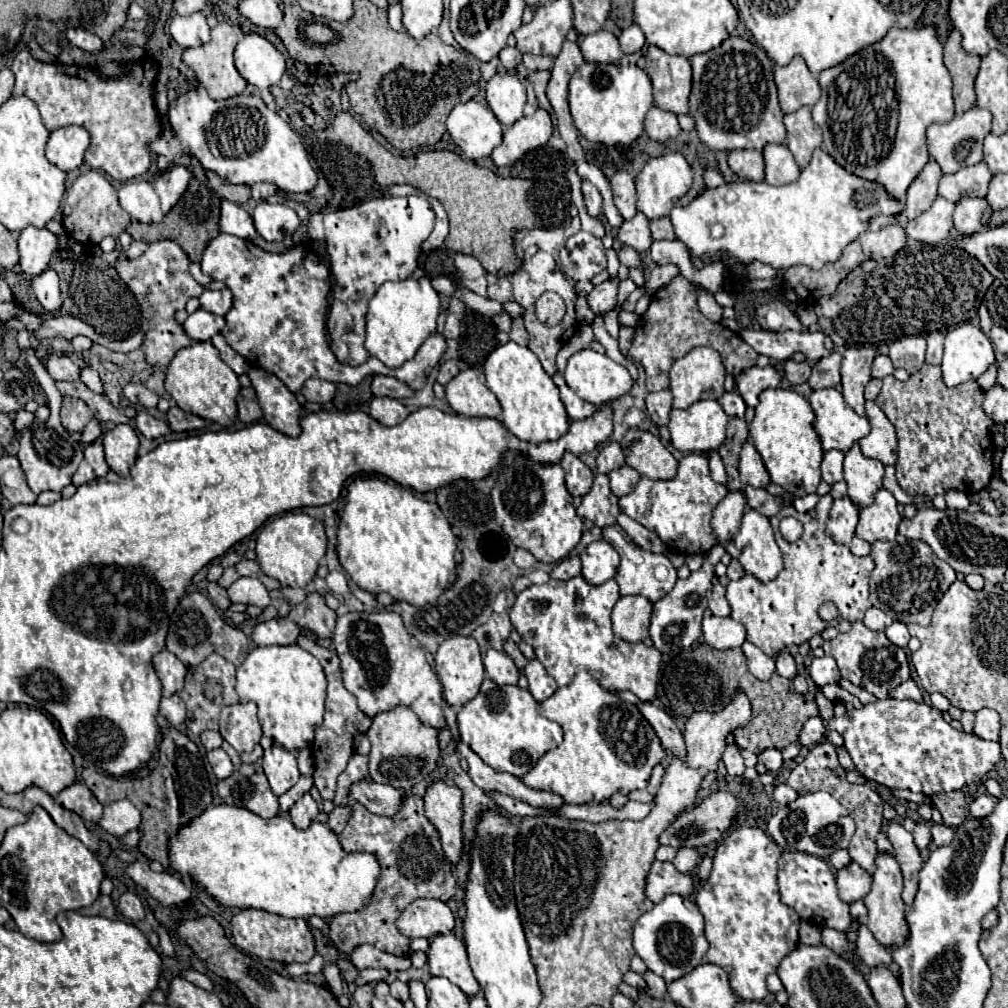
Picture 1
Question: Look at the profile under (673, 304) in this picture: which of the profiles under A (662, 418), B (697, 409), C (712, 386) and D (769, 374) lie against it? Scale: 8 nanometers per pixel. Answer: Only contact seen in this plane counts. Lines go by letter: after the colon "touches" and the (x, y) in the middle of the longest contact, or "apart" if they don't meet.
A: touches (658, 390)
B: apart
C: touches (688, 352)
D: touches (746, 368)

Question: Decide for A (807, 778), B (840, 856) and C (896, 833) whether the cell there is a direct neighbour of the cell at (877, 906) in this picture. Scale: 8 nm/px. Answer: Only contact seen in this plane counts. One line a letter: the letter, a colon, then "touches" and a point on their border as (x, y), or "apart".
A: touches (873, 861)
B: apart
C: touches (902, 878)

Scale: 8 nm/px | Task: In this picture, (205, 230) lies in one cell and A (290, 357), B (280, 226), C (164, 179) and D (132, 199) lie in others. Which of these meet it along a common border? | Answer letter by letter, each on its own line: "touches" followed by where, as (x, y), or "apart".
A: touches (206, 246)
B: apart
C: touches (183, 192)
D: touches (148, 223)

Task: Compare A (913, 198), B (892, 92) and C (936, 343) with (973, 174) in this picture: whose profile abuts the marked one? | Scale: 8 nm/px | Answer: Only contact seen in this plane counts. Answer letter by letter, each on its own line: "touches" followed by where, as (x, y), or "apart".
A: touches (938, 184)
B: apart
C: apart

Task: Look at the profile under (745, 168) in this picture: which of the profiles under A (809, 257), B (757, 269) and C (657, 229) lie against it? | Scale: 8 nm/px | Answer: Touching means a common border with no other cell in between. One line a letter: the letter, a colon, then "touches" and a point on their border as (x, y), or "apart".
A: touches (751, 180)
B: apart
C: apart

